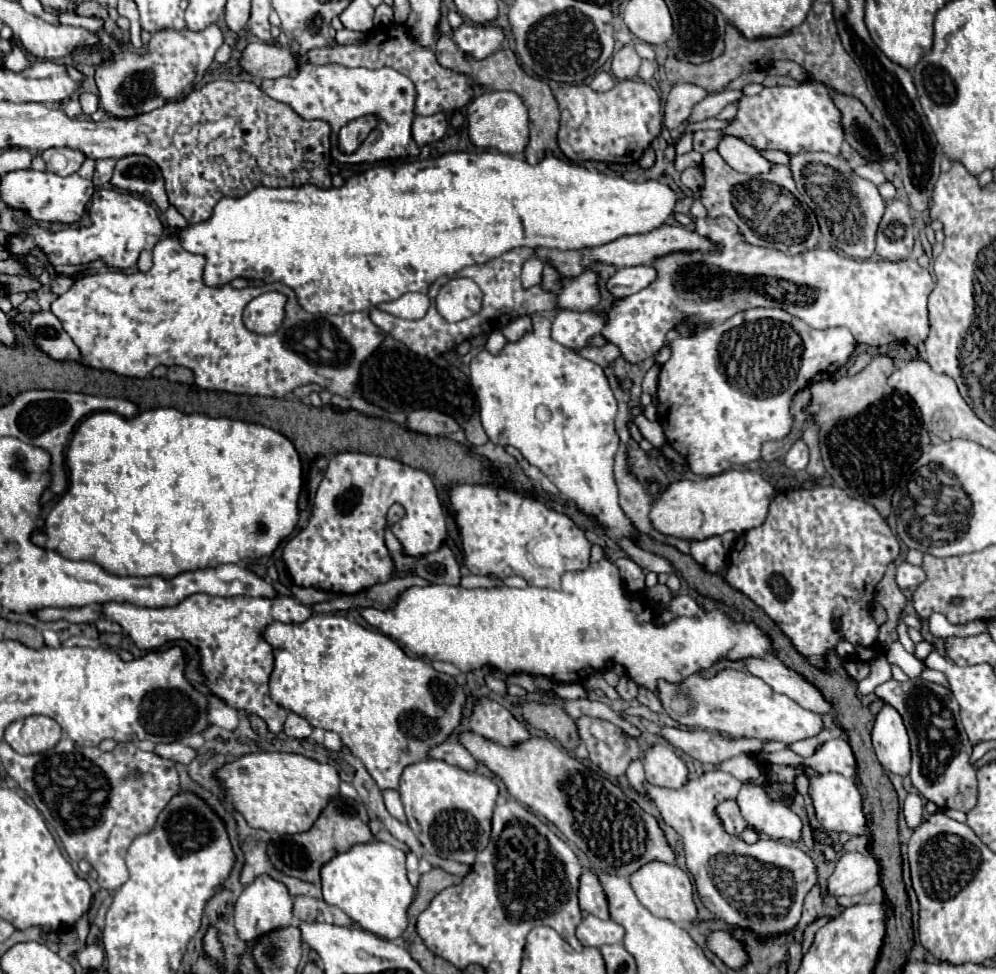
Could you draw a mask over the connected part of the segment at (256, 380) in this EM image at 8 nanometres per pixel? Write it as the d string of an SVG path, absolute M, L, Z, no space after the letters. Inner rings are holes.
M164 237L156 243L154 247L154 265L150 269L150 273L134 273L134 275L124 275L120 271L108 271L108 273L92 273L92 275L84 275L82 279L74 281L74 285L64 293L60 295L54 303L52 303L52 311L54 315L60 319L62 327L66 329L66 333L72 337L72 341L80 347L80 353L82 353L82 363L88 365L88 367L94 367L94 369L110 369L118 375L126 375L126 377L146 377L156 365L164 363L166 367L170 365L182 365L182 367L188 367L194 375L196 375L196 385L200 389L208 389L208 391L228 391L228 393L236 393L236 395L262 395L262 397L284 397L288 395L294 387L300 387L300 385L306 385L306 383L318 383L320 387L326 387L328 391L336 393L336 395L342 395L342 397L350 397L354 391L356 391L356 381L358 381L358 375L360 375L360 365L362 361L380 347L380 343L384 341L384 333L370 321L368 313L366 311L360 311L360 313L348 313L348 315L308 315L296 301L296 295L290 287L282 285L282 283L270 283L270 285L262 285L262 287L246 287L246 289L232 289L230 285L224 285L224 287L206 287L202 283L202 271L204 271L204 257L200 255L192 255L188 251L182 249L180 241L176 237ZM268 291L278 291L282 295L286 295L286 317L284 317L284 323L282 327L272 333L272 335L258 335L254 331L248 331L244 327L244 321L242 321L242 313L244 313L244 307L254 299L258 297L260 293L268 293Z

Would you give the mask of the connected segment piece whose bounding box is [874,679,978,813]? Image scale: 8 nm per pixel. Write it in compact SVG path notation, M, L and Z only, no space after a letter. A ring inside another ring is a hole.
M894 679L876 687L876 697L886 705L894 707L908 729L912 743L912 785L916 791L934 801L940 809L958 809L968 813L976 805L976 769L968 763L972 745L968 743L966 731L952 709L952 693L948 687L924 681L908 679L898 683Z

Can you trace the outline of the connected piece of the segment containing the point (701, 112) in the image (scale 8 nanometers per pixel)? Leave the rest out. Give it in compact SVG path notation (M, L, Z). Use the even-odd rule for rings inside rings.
M720 91L706 95L696 107L692 107L692 115L688 117L688 123L704 121L708 117L716 117L728 103L736 103L742 97L742 91Z

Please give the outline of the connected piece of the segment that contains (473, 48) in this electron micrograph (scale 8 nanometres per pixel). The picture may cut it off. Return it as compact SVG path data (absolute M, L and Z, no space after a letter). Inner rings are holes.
M464 23L454 31L454 43L474 59L486 59L502 47L504 35L496 25L470 25Z

